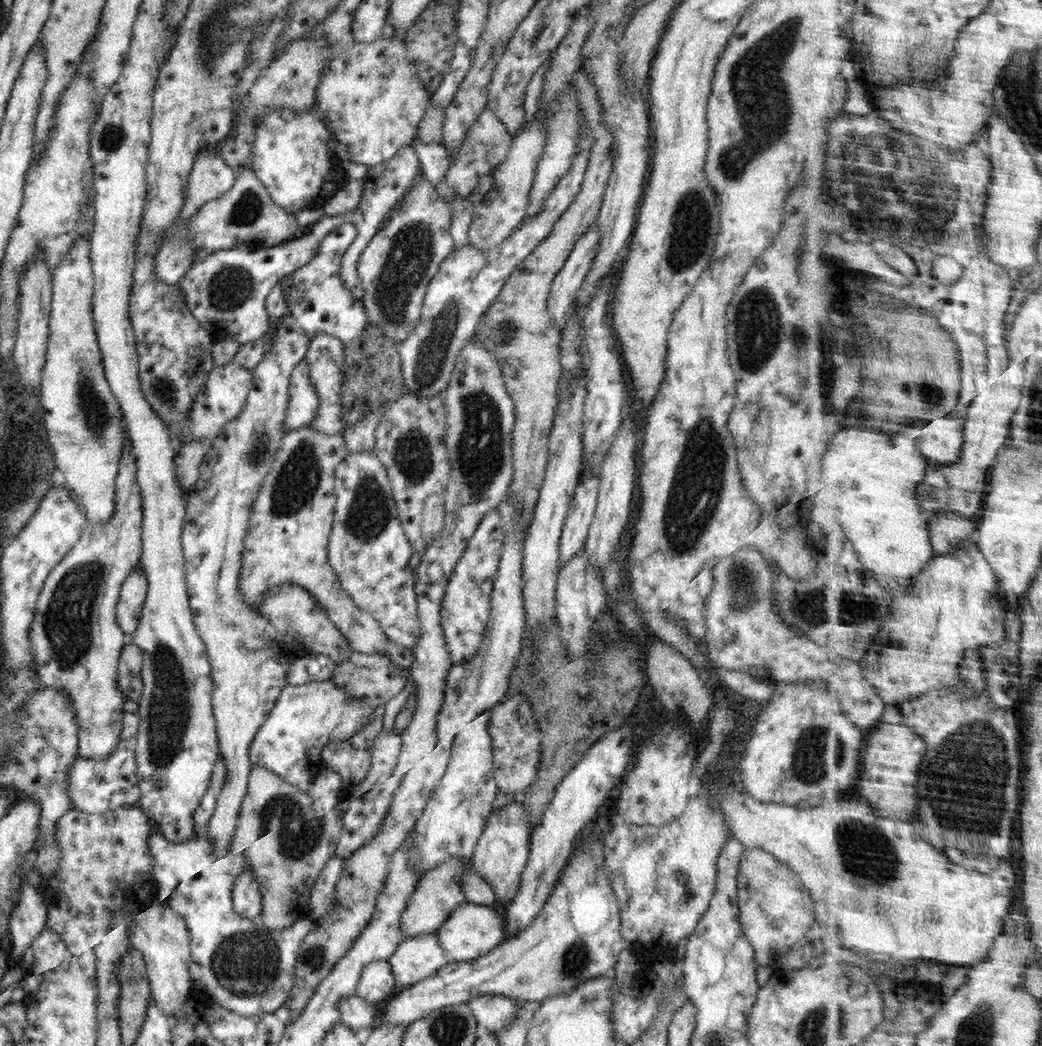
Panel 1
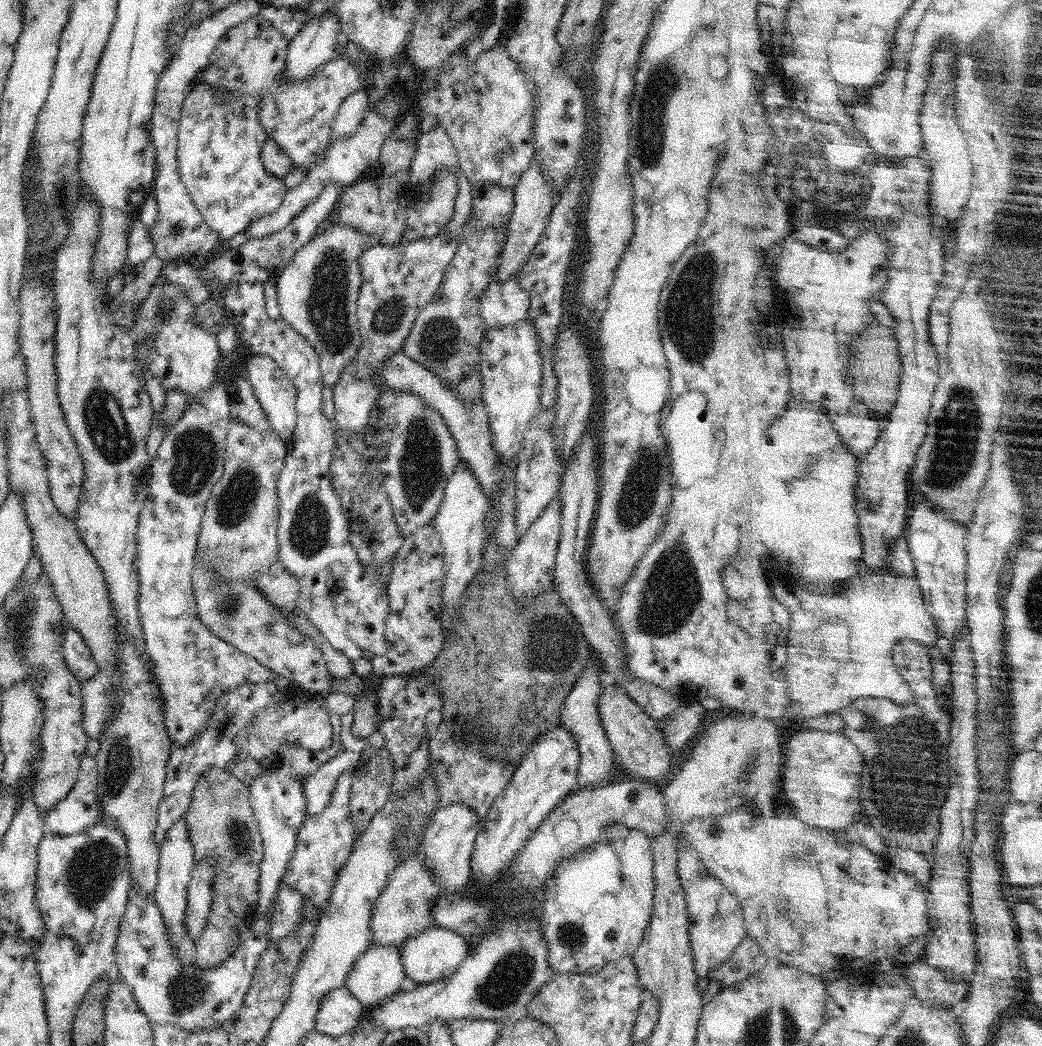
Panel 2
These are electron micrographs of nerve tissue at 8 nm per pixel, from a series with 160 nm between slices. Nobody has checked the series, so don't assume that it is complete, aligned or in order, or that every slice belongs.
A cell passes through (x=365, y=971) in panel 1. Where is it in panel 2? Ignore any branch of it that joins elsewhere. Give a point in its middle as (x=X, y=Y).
(x=339, y=1015)

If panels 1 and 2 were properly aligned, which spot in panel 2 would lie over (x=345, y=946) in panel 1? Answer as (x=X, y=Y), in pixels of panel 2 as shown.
(x=286, y=973)

